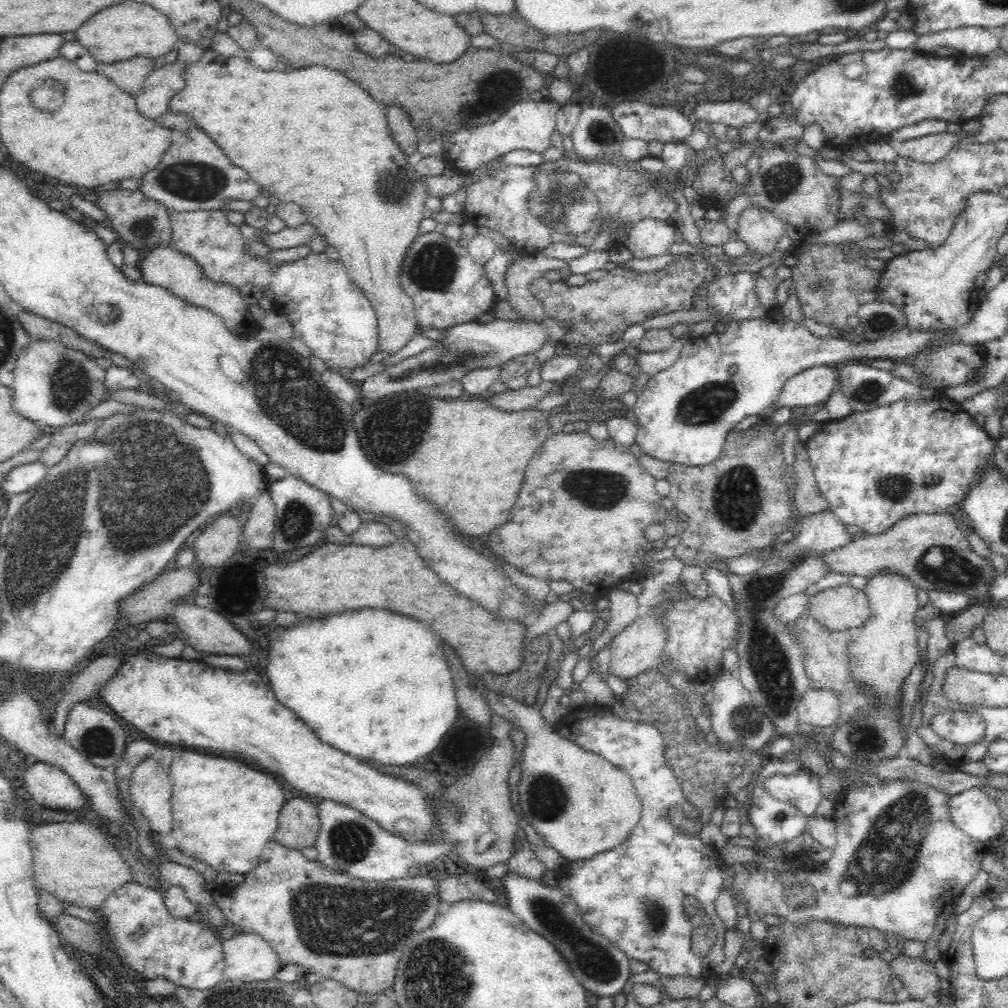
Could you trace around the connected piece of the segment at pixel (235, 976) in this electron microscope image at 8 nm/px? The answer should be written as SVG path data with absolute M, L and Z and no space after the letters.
M238 933L224 940L223 958L223 978L232 982L274 979L283 966L276 952L254 933Z

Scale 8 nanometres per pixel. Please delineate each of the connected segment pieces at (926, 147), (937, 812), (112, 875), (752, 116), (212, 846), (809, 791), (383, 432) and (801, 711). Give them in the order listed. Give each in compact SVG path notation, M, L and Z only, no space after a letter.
M943 132L926 135L904 142L893 142L892 146L898 157L912 159L918 163L932 164L950 154L952 147L958 143L959 134Z
M904 778L896 780L883 780L879 779L873 785L860 785L860 786L844 786L837 796L837 800L834 803L833 819L836 823L836 840L835 849L831 858L822 861L819 867L814 867L810 870L798 871L796 876L792 873L781 873L782 879L785 880L785 885L799 884L804 886L812 886L816 894L816 902L814 905L808 907L792 907L786 902L786 888L782 886L781 880L779 880L773 871L762 870L762 868L756 868L756 870L750 870L747 872L741 868L737 868L734 876L734 884L731 888L732 892L742 891L742 894L748 901L750 918L754 920L762 920L768 923L768 926L776 928L780 921L794 923L796 925L802 925L803 923L812 923L813 921L826 921L830 923L842 924L844 927L851 926L853 928L860 927L864 930L878 929L881 932L904 936L908 941L922 941L926 943L930 936L934 932L934 926L937 922L937 917L949 906L952 900L958 900L961 896L965 886L970 884L981 870L980 860L984 858L983 845L977 843L973 838L970 838L963 830L960 830L952 818L949 811L949 800L951 795L947 792L934 788L930 784L924 784L918 780L907 780Z
M58 822L31 826L32 868L40 890L54 895L62 903L82 909L100 910L112 892L133 881L128 863L106 841L102 831L86 822Z
M747 99L723 102L706 100L696 106L696 116L702 122L709 122L710 124L714 122L722 123L727 128L732 127L739 130L754 123L763 126L763 123L758 119L758 113L750 107Z
M198 752L173 754L168 768L172 787L171 836L186 856L204 862L219 872L246 874L261 859L267 842L274 840L284 802L284 789L274 776L222 757Z
M806 768L793 775L774 774L761 783L768 794L780 802L795 806L804 816L813 816L820 806L820 775Z
M402 392L402 394L390 394L380 402L364 406L354 416L354 426L358 430L360 444L373 464L380 466L386 472L408 476L408 480L412 480L420 496L424 496L426 500L436 504L442 512L446 512L462 536L474 540L488 535L491 530L508 520L510 510L518 498L528 462L553 433L549 419L553 415L564 415L568 412L570 412L568 404L556 406L549 412L542 410L506 412L496 409L483 397L437 399L416 392L414 394Z
M809 689L798 705L799 722L830 731L839 718L840 704L839 698L829 689Z

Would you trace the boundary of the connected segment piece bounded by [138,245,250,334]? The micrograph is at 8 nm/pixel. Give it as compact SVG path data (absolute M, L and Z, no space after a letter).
M172 245L153 248L146 254L144 260L138 263L138 269L146 284L162 287L188 304L212 311L222 319L232 334L244 330L244 320L250 305L242 299L240 291L226 283L208 281L198 263L192 257L183 255Z

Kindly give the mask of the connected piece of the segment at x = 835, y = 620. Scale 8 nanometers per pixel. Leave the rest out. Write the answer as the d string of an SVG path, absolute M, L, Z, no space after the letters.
M837 586L836 588L827 588L809 598L808 614L826 627L829 631L840 632L851 629L855 632L868 620L870 609L868 599L864 591L850 586Z

